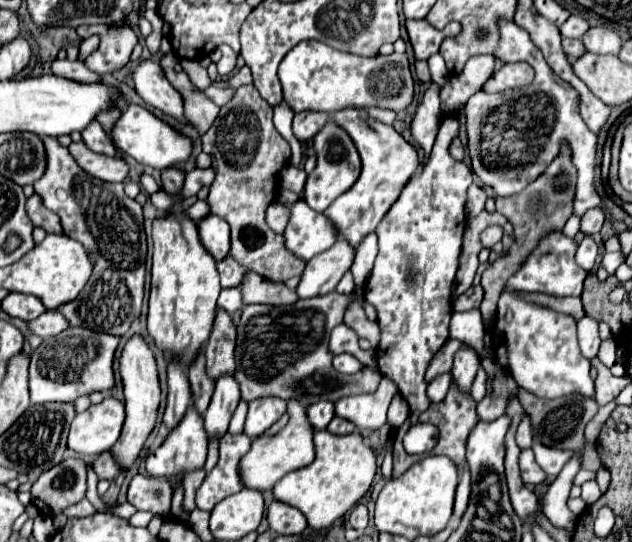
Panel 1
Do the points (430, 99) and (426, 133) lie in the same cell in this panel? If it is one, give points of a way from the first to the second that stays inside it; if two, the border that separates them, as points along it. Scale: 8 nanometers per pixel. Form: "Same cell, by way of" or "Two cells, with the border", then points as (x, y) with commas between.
Same cell, by way of (428, 116)

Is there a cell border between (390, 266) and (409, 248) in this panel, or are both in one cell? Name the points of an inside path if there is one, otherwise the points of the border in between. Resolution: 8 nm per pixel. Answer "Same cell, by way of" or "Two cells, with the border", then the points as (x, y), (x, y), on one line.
Same cell, by way of (400, 256)

